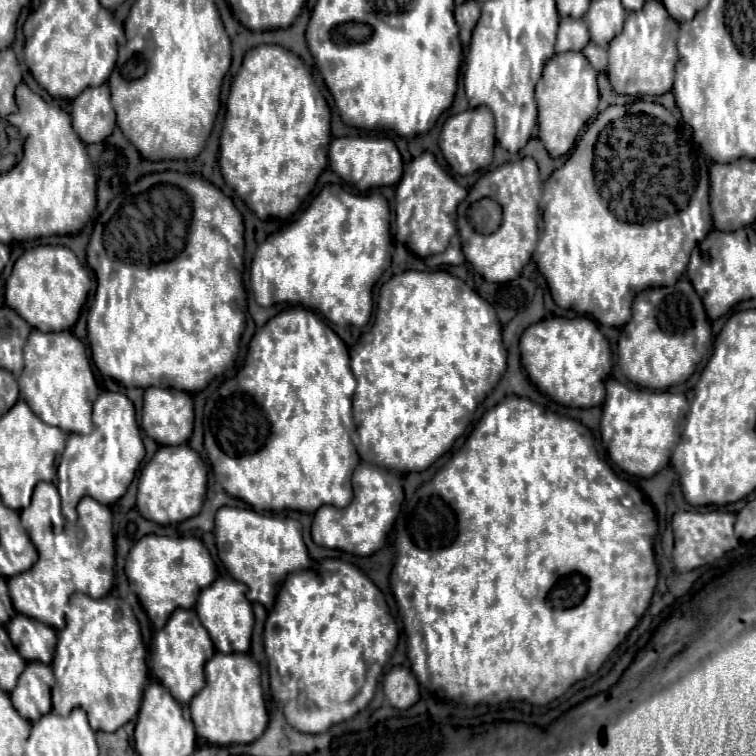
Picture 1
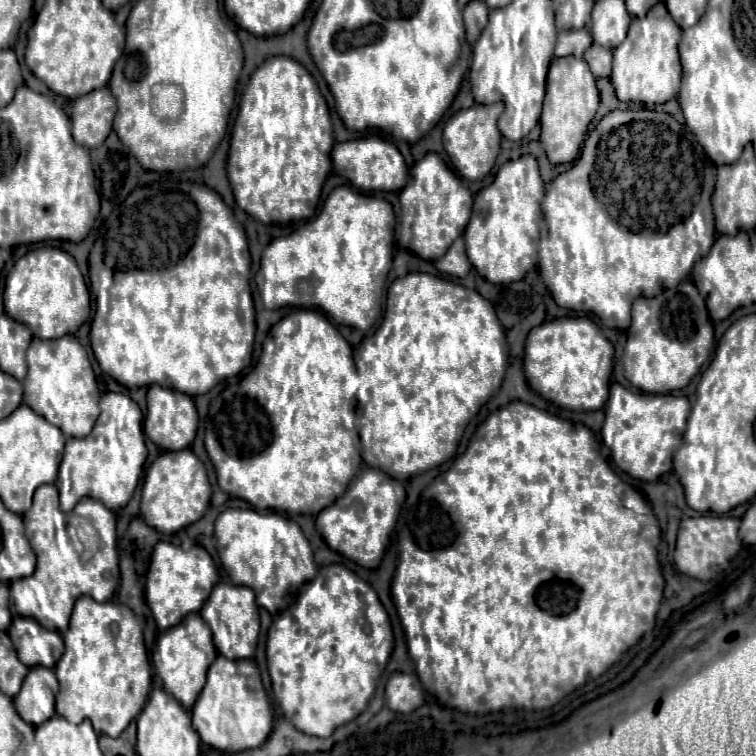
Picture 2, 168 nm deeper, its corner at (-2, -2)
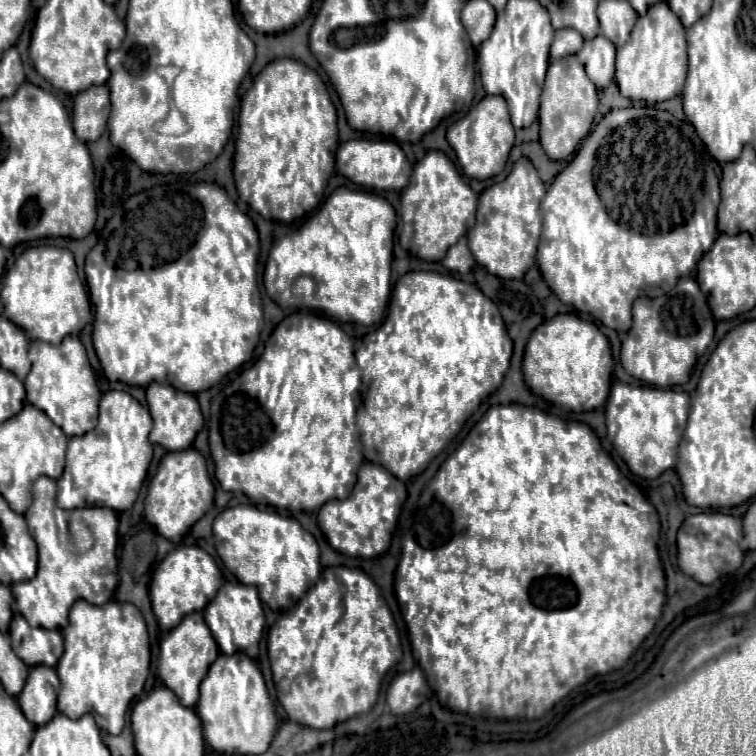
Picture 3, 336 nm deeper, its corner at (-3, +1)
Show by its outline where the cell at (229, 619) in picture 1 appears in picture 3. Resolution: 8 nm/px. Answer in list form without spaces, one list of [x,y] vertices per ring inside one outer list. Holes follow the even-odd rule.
[[[225,583],[217,597],[205,607],[205,623],[209,625],[221,653],[233,655],[233,653],[247,653],[249,657],[259,655],[259,641],[265,627],[265,615],[261,607],[259,593],[253,585],[241,585],[241,583]]]

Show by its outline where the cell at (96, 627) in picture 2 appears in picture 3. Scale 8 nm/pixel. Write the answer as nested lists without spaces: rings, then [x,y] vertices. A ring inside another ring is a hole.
[[[81,599],[69,611],[69,623],[62,634],[65,653],[57,663],[59,713],[69,719],[91,713],[99,729],[119,735],[125,713],[131,701],[141,695],[149,675],[149,635],[141,611],[131,603],[109,601],[97,607]]]

